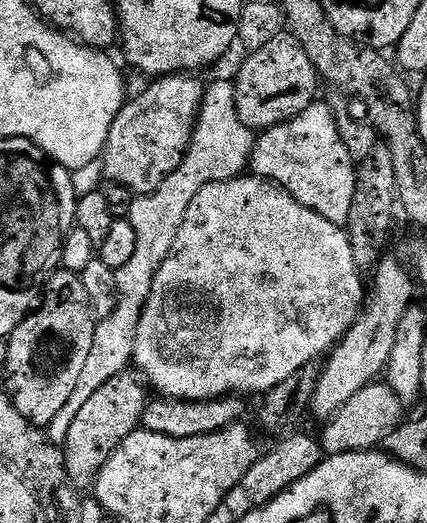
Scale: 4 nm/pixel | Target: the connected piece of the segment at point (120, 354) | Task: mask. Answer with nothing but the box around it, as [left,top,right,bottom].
[46,80,256,443]

